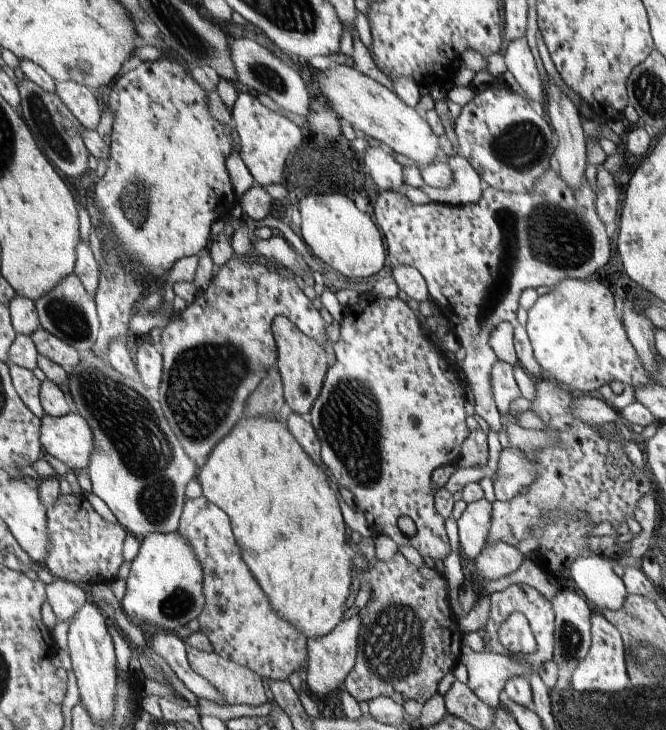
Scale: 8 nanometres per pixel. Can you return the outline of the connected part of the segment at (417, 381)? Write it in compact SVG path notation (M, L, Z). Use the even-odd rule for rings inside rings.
M367 292L342 312L340 336L333 345L336 360L325 375L325 386L310 411L310 422L321 444L322 462L339 486L352 492L356 508L366 517L374 537L386 535L398 546L416 548L424 558L444 560L450 554L450 542L444 518L434 510L430 476L440 466L460 462L461 448L468 436L464 390L452 382L454 372L442 350L422 334L416 314L398 296L380 298ZM400 516L412 518L417 530L414 536L400 531L396 523Z

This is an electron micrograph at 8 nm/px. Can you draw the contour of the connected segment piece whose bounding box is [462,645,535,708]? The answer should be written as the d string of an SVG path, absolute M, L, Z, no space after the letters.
M468 645L462 647L462 660L468 664L467 685L470 690L486 698L492 708L500 705L501 691L512 676L528 678L535 672L528 664L512 660L508 652L490 652L486 649L476 652Z

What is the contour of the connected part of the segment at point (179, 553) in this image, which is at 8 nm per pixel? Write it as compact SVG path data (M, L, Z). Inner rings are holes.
M152 532L141 539L138 554L130 566L126 594L121 604L123 612L134 624L154 626L172 633L201 615L206 604L204 569L184 536L178 532Z

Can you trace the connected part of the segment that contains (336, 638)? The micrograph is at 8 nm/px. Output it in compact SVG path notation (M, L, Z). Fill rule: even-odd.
M352 615L326 637L308 638L308 667L306 669L306 689L309 694L328 697L331 692L346 682L349 672L356 666L358 658L358 636L360 636L362 621L358 615Z

